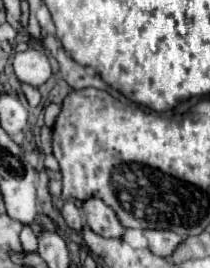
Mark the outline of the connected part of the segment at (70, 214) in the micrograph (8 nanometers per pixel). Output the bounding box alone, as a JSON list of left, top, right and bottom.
[61,201,83,229]

